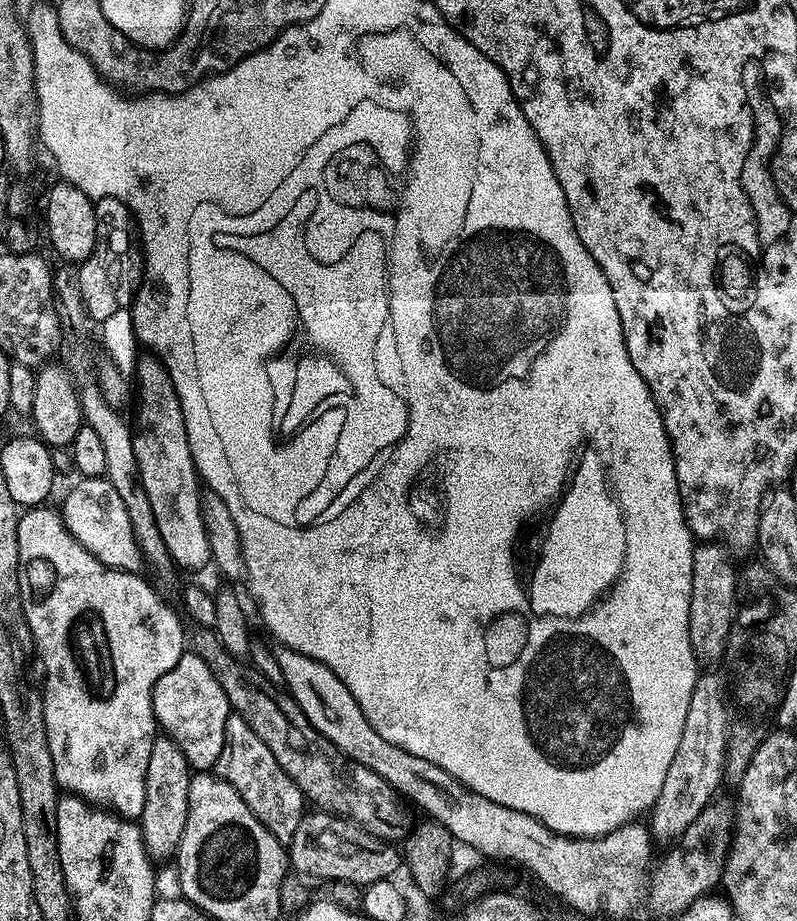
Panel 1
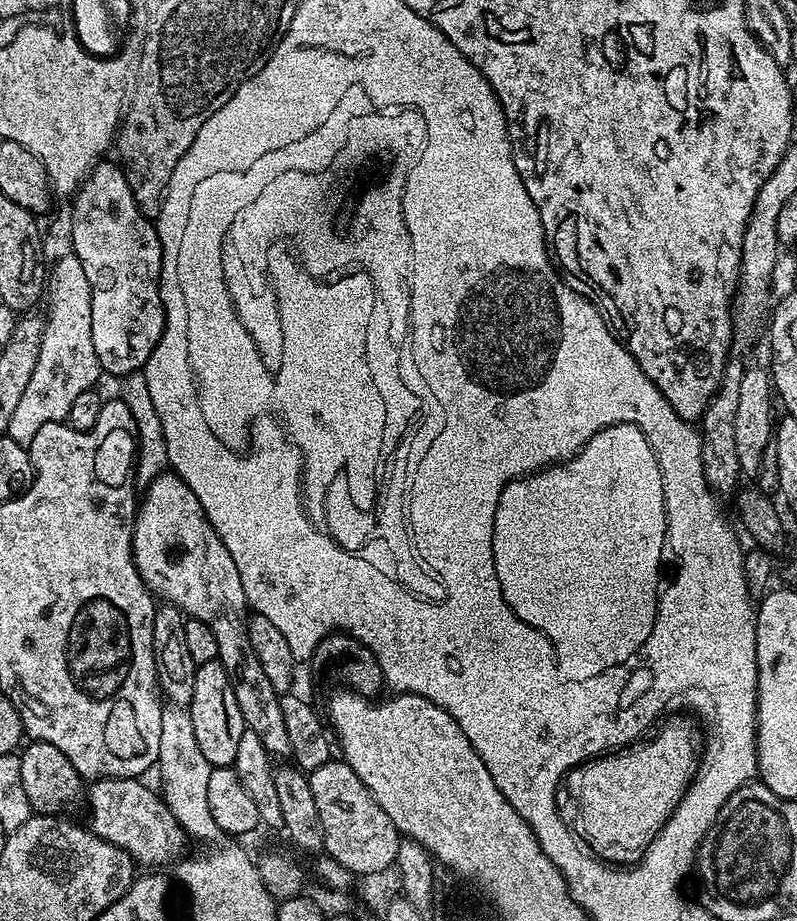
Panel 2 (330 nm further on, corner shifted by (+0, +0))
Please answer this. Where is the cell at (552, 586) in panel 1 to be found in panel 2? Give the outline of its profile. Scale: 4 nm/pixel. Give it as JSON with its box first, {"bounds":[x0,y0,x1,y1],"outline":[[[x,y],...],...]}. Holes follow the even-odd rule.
{"bounds":[492,424,666,682],"outline":[[[610,424],[601,432],[594,434],[590,442],[576,456],[563,464],[553,464],[533,472],[519,480],[512,480],[500,495],[498,510],[494,514],[494,534],[492,535],[494,550],[494,570],[498,574],[498,582],[502,586],[502,594],[522,618],[522,622],[538,630],[552,644],[552,654],[556,657],[556,673],[565,682],[582,682],[586,678],[594,678],[603,672],[611,673],[612,668],[624,664],[639,653],[640,647],[650,638],[650,630],[656,621],[656,605],[662,591],[660,580],[660,563],[666,560],[666,514],[664,513],[664,495],[662,494],[662,474],[658,470],[658,462],[650,442],[646,442],[646,434],[636,424]]]}

